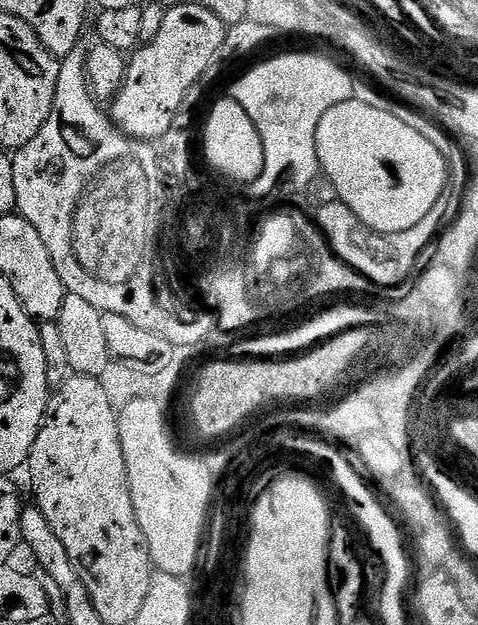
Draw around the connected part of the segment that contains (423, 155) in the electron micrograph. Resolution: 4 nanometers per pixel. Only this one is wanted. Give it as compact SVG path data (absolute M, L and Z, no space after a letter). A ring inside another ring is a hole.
M353 98L340 102L324 114L316 132L316 150L321 175L330 179L337 199L360 222L377 232L400 234L400 230L412 230L416 222L428 218L428 210L443 199L446 188L446 156L421 132L413 128L406 118L392 114L388 110L376 110Z

